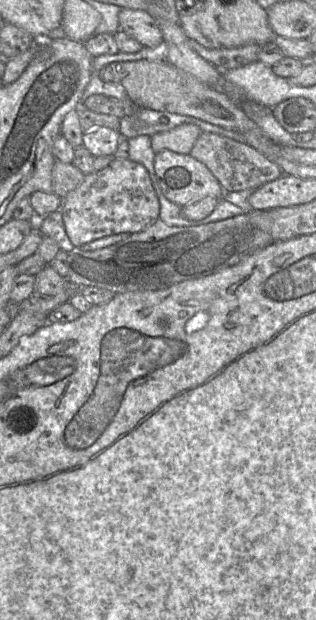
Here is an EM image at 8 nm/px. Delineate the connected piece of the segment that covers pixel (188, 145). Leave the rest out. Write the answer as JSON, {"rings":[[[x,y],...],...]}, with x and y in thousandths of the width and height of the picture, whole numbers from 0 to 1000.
{"rings":[[[576,200],[541,210],[497,215],[478,221],[478,237],[491,247],[535,242],[566,248],[601,250],[630,219],[633,205],[614,200]]]}

